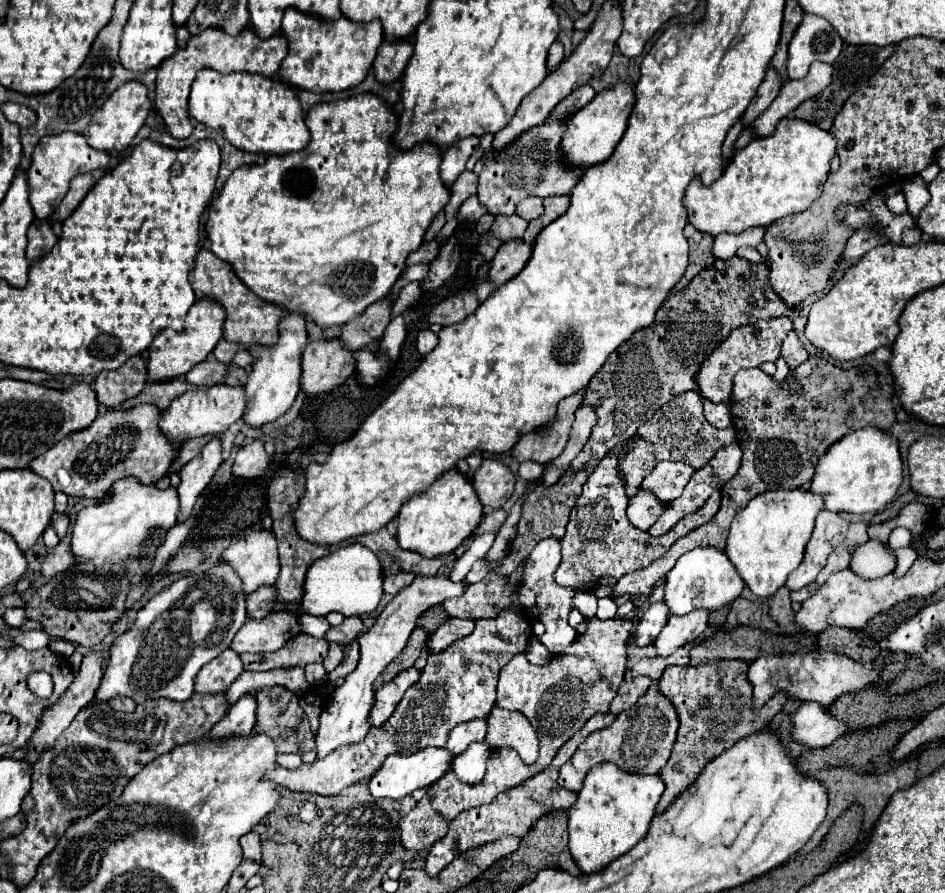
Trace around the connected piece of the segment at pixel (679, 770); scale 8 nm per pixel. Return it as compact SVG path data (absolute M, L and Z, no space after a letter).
M713 660L697 666L665 668L659 680L659 688L665 696L669 696L669 700L673 700L681 716L681 728L669 764L665 764L665 768L659 772L665 782L665 792L657 804L657 812L665 810L665 806L669 806L669 802L673 802L673 798L677 798L697 778L701 768L713 756L721 754L725 748L731 748L749 732L767 726L783 708L787 700L785 692L777 692L759 710L751 706L751 682L747 680L747 670L749 662L745 660Z

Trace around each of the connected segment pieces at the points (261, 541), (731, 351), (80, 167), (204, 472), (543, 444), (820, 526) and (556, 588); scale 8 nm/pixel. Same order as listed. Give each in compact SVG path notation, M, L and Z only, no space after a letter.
M255 530L247 538L231 544L221 560L233 564L245 582L245 594L255 592L263 584L273 584L281 572L277 538L273 530Z
M779 316L779 318L771 318L771 320L757 320L755 324L739 326L733 332L729 332L725 342L721 342L721 346L715 348L705 358L705 362L699 366L699 370L695 374L699 394L715 404L729 402L735 372L741 368L755 368L761 362L775 362L779 358L779 352L781 352L781 342L791 328L793 328L791 318Z
M61 132L61 134L53 134L53 136L43 136L33 150L33 162L27 170L27 180L29 180L29 188L31 188L29 202L35 210L35 216L39 220L49 218L57 210L63 196L67 194L69 182L75 176L93 172L97 168L101 168L101 170L109 168L109 152L91 148L91 144L87 142L87 136L83 136L79 132Z
M215 436L205 444L205 448L199 452L197 458L193 458L185 468L179 472L181 484L177 486L177 494L181 500L181 522L185 522L197 502L197 496L205 490L205 486L211 482L215 470L221 466L221 438Z
M579 390L573 396L561 400L557 406L555 420L545 428L537 428L537 432L523 434L513 448L513 456L519 462L537 460L541 464L557 458L569 440L573 416L575 416L575 410L581 406L583 396L585 396L585 390Z
M823 510L815 520L815 530L811 540L807 542L803 562L789 576L785 586L789 590L801 590L803 586L815 582L817 574L827 562L827 556L845 540L847 528L849 528L849 522L841 518L837 512Z
M545 538L541 540L541 544L537 544L533 548L533 552L529 554L529 558L525 560L525 576L523 576L523 586L533 590L537 594L537 602L535 606L541 612L541 620L545 624L545 634L539 636L539 640L547 646L547 650L551 654L561 654L565 652L565 648L577 638L575 630L569 626L567 616L573 610L573 598L577 594L577 590L573 588L565 588L559 586L553 578L555 566L559 566L559 558L561 558L561 540L559 538Z

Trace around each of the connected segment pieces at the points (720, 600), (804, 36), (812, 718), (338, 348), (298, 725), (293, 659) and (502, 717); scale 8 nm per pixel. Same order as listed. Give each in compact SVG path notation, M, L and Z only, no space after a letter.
M699 546L691 552L683 554L675 568L667 574L665 580L665 604L669 606L671 614L689 614L695 608L709 608L717 610L735 598L739 598L745 582L737 574L735 566L727 558L727 554L721 548L715 546Z
M805 14L789 44L789 76L803 78L815 60L833 62L843 48L837 30L819 16Z
M817 702L801 704L799 710L793 714L793 722L795 740L807 744L809 748L829 746L849 728L845 720L839 720L837 716L829 714L829 710Z
M339 338L311 340L303 350L301 388L309 396L341 386L355 372L353 350Z
M273 686L273 688L261 688L255 694L259 708L257 708L257 732L269 732L269 736L273 736L273 742L277 744L279 752L297 752L297 754L305 754L315 750L315 734L311 730L309 718L305 714L305 710L299 704L299 696L285 688L285 686Z
M297 634L285 648L265 654L241 654L245 670L273 670L323 662L323 638Z
M495 706L487 722L489 726L485 742L491 748L513 748L527 764L537 760L537 734L521 712L509 712Z

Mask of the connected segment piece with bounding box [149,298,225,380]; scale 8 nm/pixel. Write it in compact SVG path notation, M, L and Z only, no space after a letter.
M201 298L197 300L189 314L187 314L187 326L181 332L173 332L171 328L159 332L159 336L149 346L149 380L173 380L177 376L183 376L189 372L195 364L203 362L209 352L217 346L219 338L223 336L223 320L225 320L225 308L211 300Z

